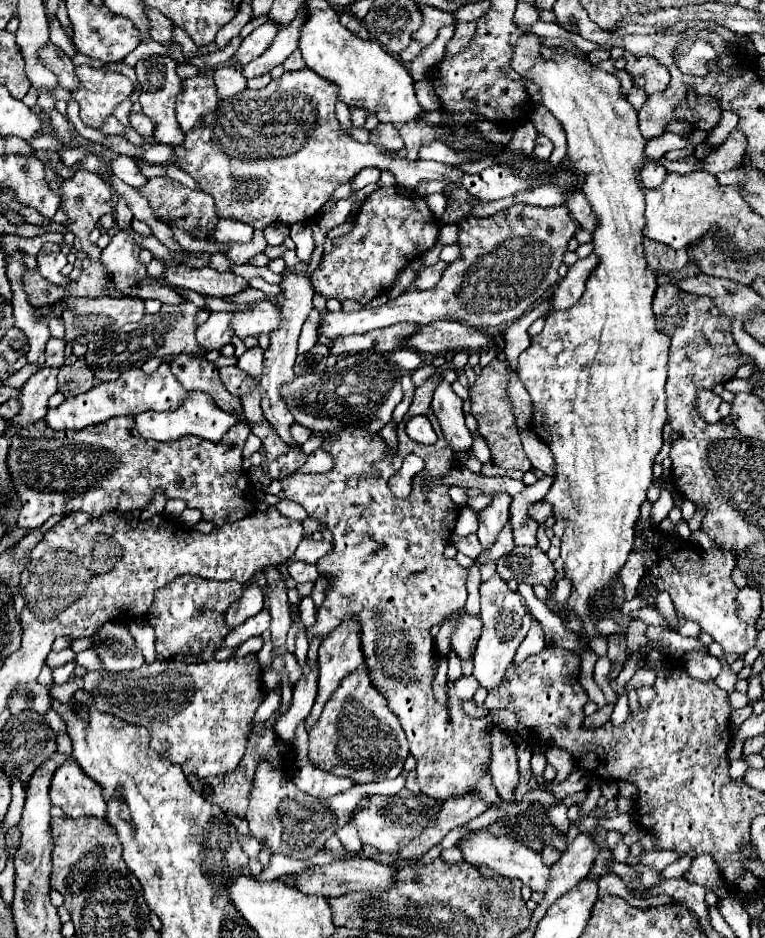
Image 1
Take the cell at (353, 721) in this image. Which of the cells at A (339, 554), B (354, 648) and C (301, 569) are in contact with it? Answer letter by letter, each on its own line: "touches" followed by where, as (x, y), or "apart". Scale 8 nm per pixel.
A: touches (391, 710)
B: touches (330, 697)
C: apart

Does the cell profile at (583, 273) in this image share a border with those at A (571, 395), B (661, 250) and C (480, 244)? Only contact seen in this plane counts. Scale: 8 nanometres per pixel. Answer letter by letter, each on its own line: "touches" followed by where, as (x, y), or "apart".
A: touches (584, 287)
B: apart
C: touches (554, 286)

